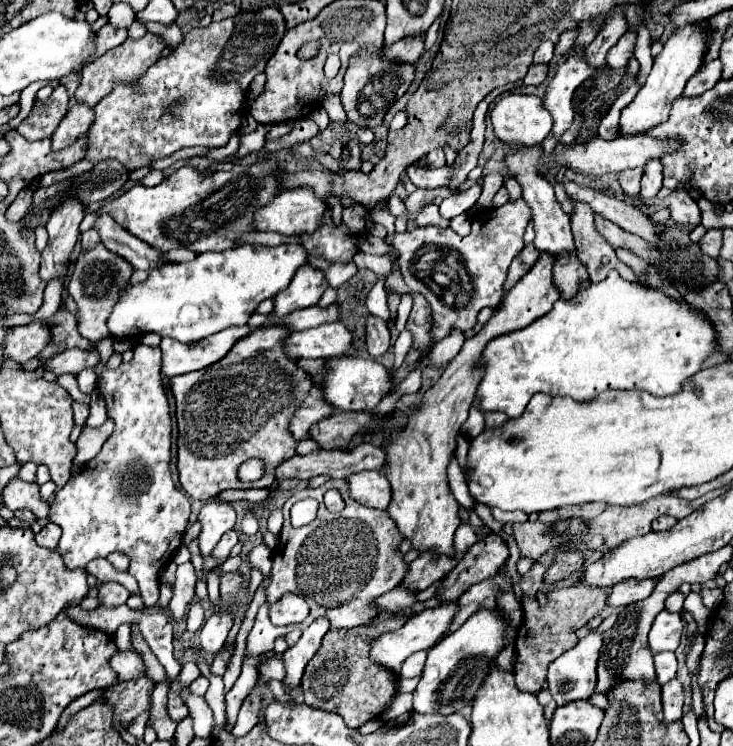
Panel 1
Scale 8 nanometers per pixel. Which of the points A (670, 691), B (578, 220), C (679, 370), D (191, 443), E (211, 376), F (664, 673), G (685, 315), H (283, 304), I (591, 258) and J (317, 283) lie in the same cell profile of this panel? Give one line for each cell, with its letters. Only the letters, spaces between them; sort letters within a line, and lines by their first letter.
A
B I
C G
D E
F
H J

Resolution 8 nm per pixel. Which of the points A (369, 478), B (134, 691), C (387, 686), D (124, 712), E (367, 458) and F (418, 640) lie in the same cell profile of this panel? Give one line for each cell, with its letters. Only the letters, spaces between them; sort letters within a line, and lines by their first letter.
A
B D
C
E
F

